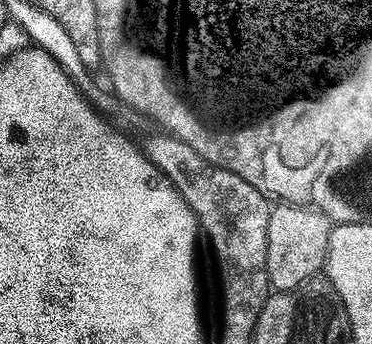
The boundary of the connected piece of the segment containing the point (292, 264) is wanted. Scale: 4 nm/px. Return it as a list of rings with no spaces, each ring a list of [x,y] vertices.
[[[278,204],[268,216],[266,271],[275,291],[291,290],[309,282],[325,267],[332,223],[328,216],[309,206]]]

